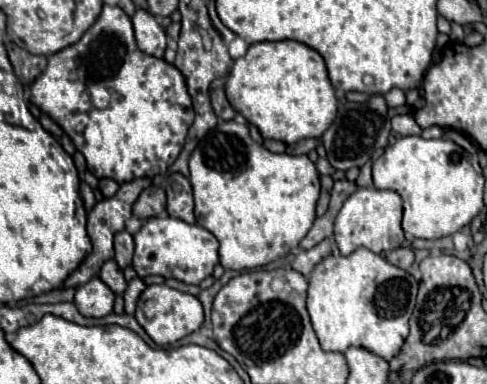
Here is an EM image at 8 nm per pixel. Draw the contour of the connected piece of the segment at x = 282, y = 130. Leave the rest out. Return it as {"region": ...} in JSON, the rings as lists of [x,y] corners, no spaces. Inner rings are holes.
{"region":[[[296,40],[252,44],[242,58],[234,60],[224,88],[232,108],[254,124],[264,138],[284,140],[286,144],[322,136],[336,116],[338,100],[322,56]]]}

